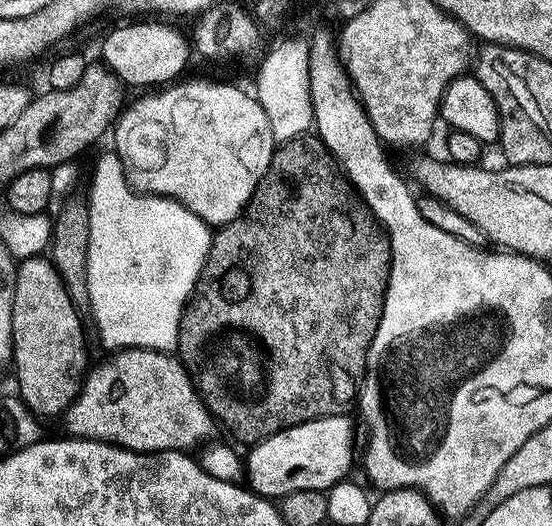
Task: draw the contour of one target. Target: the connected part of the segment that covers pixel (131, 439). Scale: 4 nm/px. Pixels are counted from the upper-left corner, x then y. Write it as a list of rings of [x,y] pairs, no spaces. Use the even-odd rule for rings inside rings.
[[[121,350],[112,353],[110,357],[108,362],[101,363],[96,370],[94,367],[88,373],[78,400],[67,410],[65,423],[67,422],[67,430],[71,433],[68,435],[72,439],[104,442],[138,454],[195,452],[191,450],[198,451],[214,439],[211,437],[214,436],[215,430],[217,431],[215,418],[207,411],[207,405],[193,384],[191,373],[174,353],[157,350]]]

